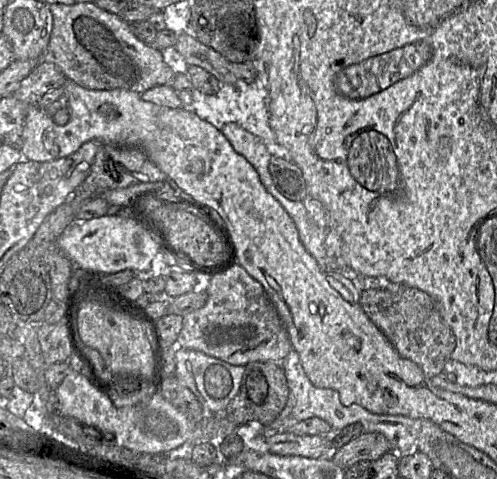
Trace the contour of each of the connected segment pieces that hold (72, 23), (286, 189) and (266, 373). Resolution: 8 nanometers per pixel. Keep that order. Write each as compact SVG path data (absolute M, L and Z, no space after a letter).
M94 2L73 5L54 3L49 8L53 15L53 29L42 60L55 64L68 80L91 90L121 88L138 94L156 86L169 85L173 80L175 73L164 62L162 52L140 41L131 31L129 23L119 15L99 8Z
M272 156L269 172L277 189L289 200L303 201L309 196L303 173L291 159Z
M257 361L248 363L239 394L246 401L252 420L270 425L284 409L289 387L281 362Z

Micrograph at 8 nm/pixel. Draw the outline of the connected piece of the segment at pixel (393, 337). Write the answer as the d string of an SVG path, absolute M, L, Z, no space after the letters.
M406 285L392 290L370 288L361 292L360 304L398 354L416 363L427 379L442 372L447 361L451 359L456 339L429 294Z

